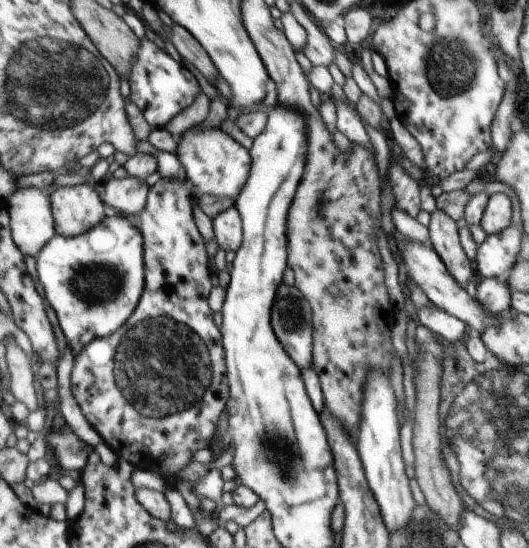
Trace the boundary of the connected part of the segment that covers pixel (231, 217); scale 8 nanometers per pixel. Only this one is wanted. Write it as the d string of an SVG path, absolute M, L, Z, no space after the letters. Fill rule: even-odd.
M234 206L218 213L212 221L214 239L225 252L239 249L242 242L242 223Z

